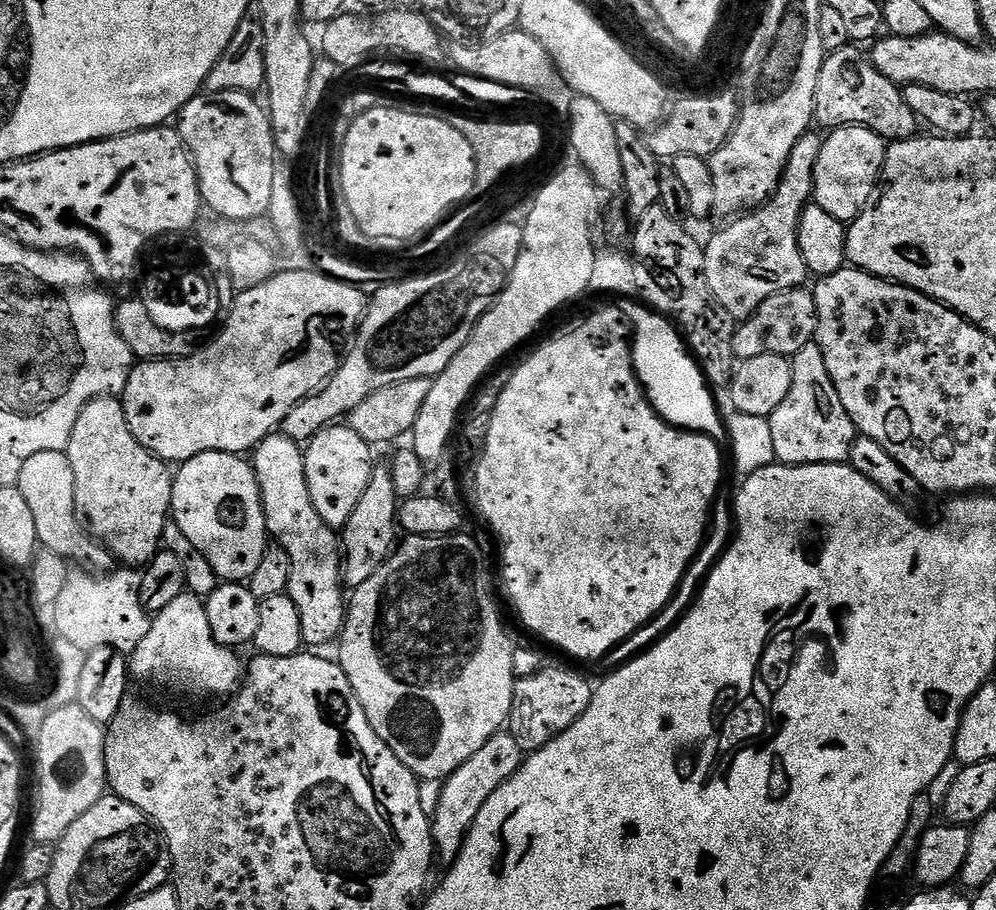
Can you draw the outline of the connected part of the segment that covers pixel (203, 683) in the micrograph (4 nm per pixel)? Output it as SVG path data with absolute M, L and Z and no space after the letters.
M185 590L166 610L155 613L142 642L130 655L133 677L156 688L169 688L180 696L220 696L227 698L239 689L246 668L235 651L223 648L210 630L206 603L195 592Z

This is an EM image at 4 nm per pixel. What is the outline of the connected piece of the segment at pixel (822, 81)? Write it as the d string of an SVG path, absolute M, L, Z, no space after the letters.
M847 46L825 55L824 65L818 74L815 123L817 125L821 124L819 127L824 130L847 128L849 126L869 128L879 136L883 136L885 141L888 142L913 139L918 132L918 121L914 110L910 110L910 106L906 106L901 85L894 83L890 78L886 78L872 65L871 59L865 53L863 56L856 48L859 47Z

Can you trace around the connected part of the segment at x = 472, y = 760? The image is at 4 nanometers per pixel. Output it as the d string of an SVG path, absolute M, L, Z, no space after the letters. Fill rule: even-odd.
M501 730L495 736L482 746L482 750L477 750L458 770L454 770L443 781L441 786L441 798L438 800L437 812L431 816L432 821L432 843L437 857L440 856L445 862L451 862L456 859L457 854L462 850L466 834L472 828L472 824L478 818L478 810L506 782L524 763L526 754L514 742L512 735L507 730Z

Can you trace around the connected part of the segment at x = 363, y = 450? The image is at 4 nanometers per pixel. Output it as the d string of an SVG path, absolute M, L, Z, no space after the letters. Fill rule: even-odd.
M340 422L322 429L320 433L307 441L304 448L306 486L310 486L310 498L314 502L314 510L318 510L322 522L326 522L333 530L342 530L346 526L350 514L354 514L354 506L358 506L358 498L362 498L362 490L366 490L372 477L374 467L372 452L373 449L370 445L351 426L345 426Z

